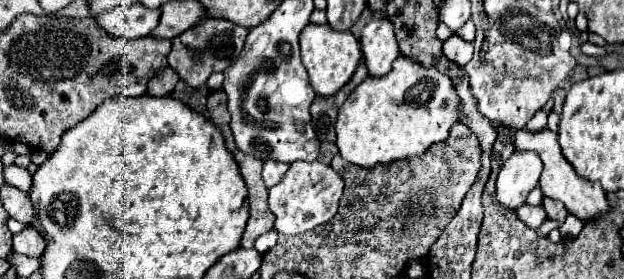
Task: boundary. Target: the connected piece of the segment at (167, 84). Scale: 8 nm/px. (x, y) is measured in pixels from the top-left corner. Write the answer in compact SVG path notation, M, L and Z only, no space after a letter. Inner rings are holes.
M165 68L165 70L161 70L159 74L155 74L155 76L149 80L149 84L147 84L147 94L149 94L149 96L169 96L169 94L173 92L177 80L179 80L177 72L171 70L171 68Z

